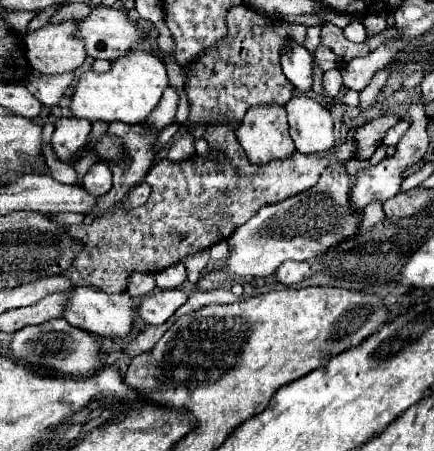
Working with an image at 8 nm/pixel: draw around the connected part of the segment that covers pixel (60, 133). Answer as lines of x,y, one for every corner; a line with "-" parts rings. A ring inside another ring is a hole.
60,118
56,122
56,130
52,134
52,148
62,162
72,162
84,150
84,144
90,134
90,122
80,118

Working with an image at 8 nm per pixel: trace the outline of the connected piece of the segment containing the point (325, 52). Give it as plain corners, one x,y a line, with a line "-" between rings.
318,46
316,48
316,62
318,62
318,66
320,68
324,68
324,70
332,70
332,68
340,68
342,66
342,58
340,56
336,56
330,48
326,48
326,46

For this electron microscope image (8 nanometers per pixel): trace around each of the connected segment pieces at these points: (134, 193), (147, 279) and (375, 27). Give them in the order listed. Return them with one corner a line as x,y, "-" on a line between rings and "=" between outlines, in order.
140,182
138,186
134,186
134,188
130,190
128,202
130,202
134,208
136,208
136,206
142,206
142,204
148,200
150,192
152,192
152,188
150,188
146,182
=
132,274
128,292
132,292
134,298
142,298
142,296
150,294
154,288
156,288
154,274
=
372,14
372,16
366,18
366,30
370,30
370,32
386,30
386,26
388,26
386,14

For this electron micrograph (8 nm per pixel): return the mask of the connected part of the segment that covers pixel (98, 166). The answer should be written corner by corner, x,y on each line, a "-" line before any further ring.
96,162
88,174
82,178
82,186
94,194
94,196
102,196
112,188
112,172
104,162

